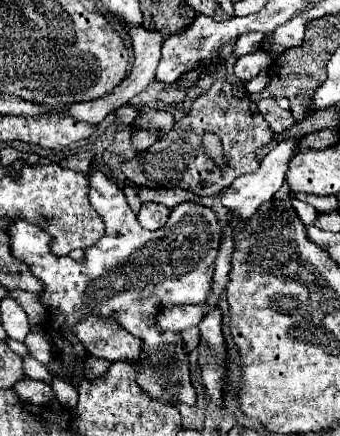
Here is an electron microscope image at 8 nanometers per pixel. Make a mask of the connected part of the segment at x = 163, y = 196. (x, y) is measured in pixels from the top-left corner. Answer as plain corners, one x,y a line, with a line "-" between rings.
139,188
139,198
141,202
159,202
165,204
167,208
175,208
181,202
199,202
199,198
183,188
159,188
159,190
149,190
149,188

